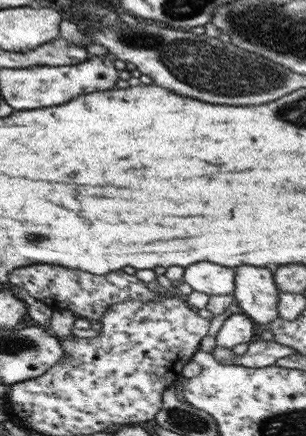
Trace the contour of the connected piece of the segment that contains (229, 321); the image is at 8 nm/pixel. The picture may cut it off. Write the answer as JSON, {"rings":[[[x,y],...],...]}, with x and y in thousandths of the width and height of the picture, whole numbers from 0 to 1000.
{"rings":[[[791,718],[752,720],[725,741],[699,771],[706,798],[758,800],[784,787],[807,787],[833,780],[840,759],[837,745],[817,727]]]}

